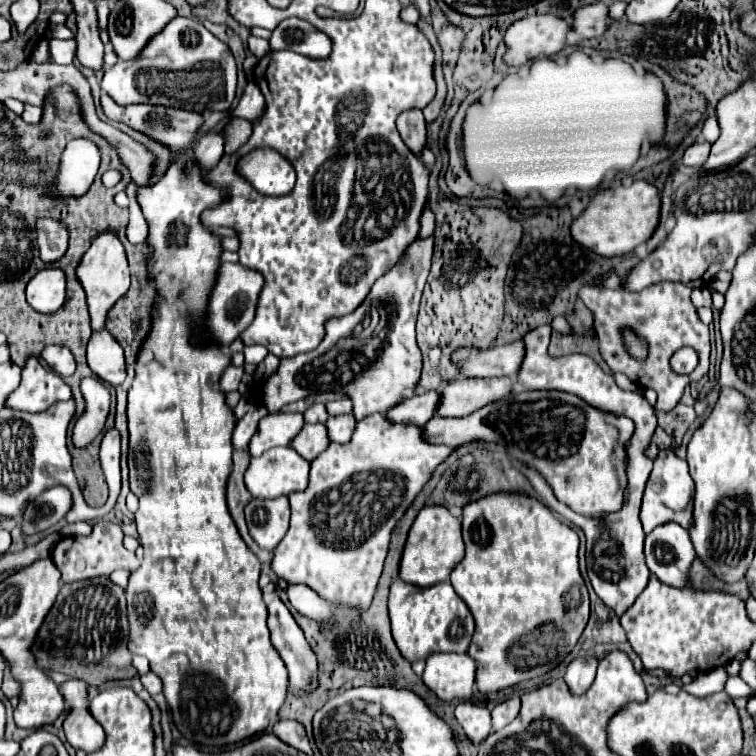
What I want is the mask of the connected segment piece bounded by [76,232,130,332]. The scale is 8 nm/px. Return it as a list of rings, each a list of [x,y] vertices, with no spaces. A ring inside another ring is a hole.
[[[112,232],[100,234],[92,242],[88,252],[84,254],[80,266],[76,268],[76,274],[78,274],[78,280],[82,282],[82,286],[86,290],[86,296],[88,296],[92,332],[102,330],[110,306],[116,304],[116,300],[122,298],[128,292],[128,286],[130,286],[130,270],[128,270],[128,262],[126,262],[126,254],[124,254],[122,242]]]

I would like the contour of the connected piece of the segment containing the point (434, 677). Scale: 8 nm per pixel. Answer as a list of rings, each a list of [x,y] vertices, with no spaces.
[[[430,654],[424,668],[424,684],[442,700],[468,700],[474,694],[476,662],[468,654]]]

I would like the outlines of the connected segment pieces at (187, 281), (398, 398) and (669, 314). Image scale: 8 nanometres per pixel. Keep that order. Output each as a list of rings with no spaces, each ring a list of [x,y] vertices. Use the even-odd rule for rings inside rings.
[[[102,94],[100,104],[110,120],[122,122],[174,152],[164,176],[152,188],[138,192],[138,204],[148,222],[146,244],[152,246],[148,280],[158,292],[158,302],[152,312],[152,328],[138,350],[136,374],[128,390],[130,490],[138,494],[140,500],[136,526],[144,548],[142,566],[132,572],[126,588],[130,618],[128,648],[132,654],[146,656],[152,672],[162,678],[174,724],[184,738],[210,746],[234,744],[260,734],[276,720],[286,700],[288,672],[270,642],[266,626],[268,610],[258,588],[260,560],[240,538],[224,498],[224,486],[232,472],[230,440],[238,420],[234,410],[226,404],[226,394],[218,388],[218,382],[232,360],[230,354],[212,340],[198,346],[192,342],[196,334],[204,332],[208,300],[212,286],[216,286],[220,254],[224,252],[222,238],[202,226],[200,216],[204,210],[222,204],[228,190],[206,182],[206,172],[196,166],[192,156],[192,142],[204,124],[200,114],[176,108],[162,108],[162,112],[158,112],[158,106],[152,104],[118,106],[108,94]]]
[[[434,236],[416,238],[408,244],[400,262],[376,280],[368,298],[352,314],[346,314],[344,318],[330,318],[324,324],[326,336],[316,350],[280,360],[278,370],[262,382],[264,406],[270,412],[278,412],[282,406],[298,402],[310,394],[340,392],[354,402],[354,416],[360,420],[374,412],[388,412],[392,406],[402,402],[402,398],[414,396],[422,372],[422,356],[416,346],[414,324],[430,272],[432,254]],[[326,354],[332,362],[328,362],[328,366],[314,366],[314,360]]]
[[[658,282],[640,292],[616,292],[616,290],[596,290],[586,286],[580,290],[580,300],[594,312],[594,330],[598,336],[600,352],[612,372],[626,374],[640,388],[654,388],[658,394],[655,407],[662,412],[670,412],[682,398],[684,388],[692,380],[700,380],[708,374],[708,358],[710,358],[710,332],[704,322],[700,322],[696,308],[690,300],[692,288],[678,282]],[[630,328],[638,338],[646,340],[648,356],[646,360],[635,360],[626,351],[620,331]],[[690,346],[698,352],[698,368],[690,376],[674,374],[668,360],[670,356]]]

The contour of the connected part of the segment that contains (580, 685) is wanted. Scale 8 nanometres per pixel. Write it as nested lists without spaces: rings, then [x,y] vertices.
[[[574,658],[568,664],[564,680],[572,694],[584,694],[590,688],[596,676],[596,666],[598,666],[596,658]]]

